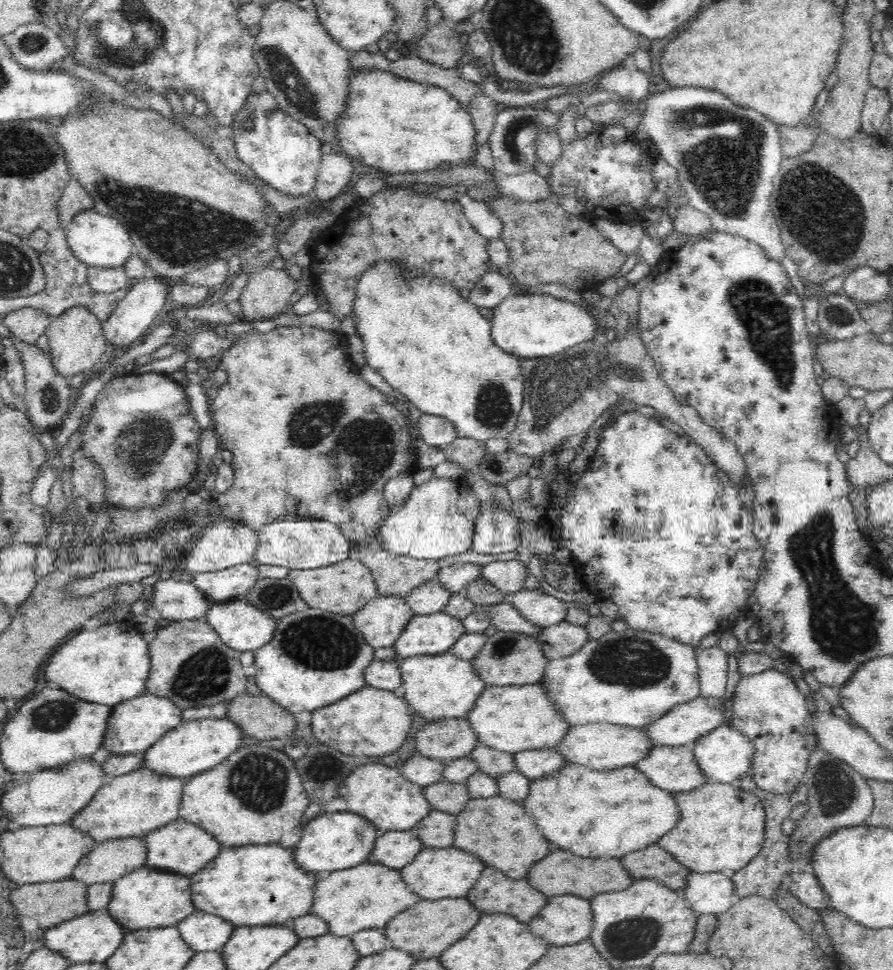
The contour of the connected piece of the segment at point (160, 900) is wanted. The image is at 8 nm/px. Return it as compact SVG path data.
M146 864L115 881L108 908L112 918L117 919L126 929L139 930L177 925L194 914L197 906L193 901L189 875L158 870Z

